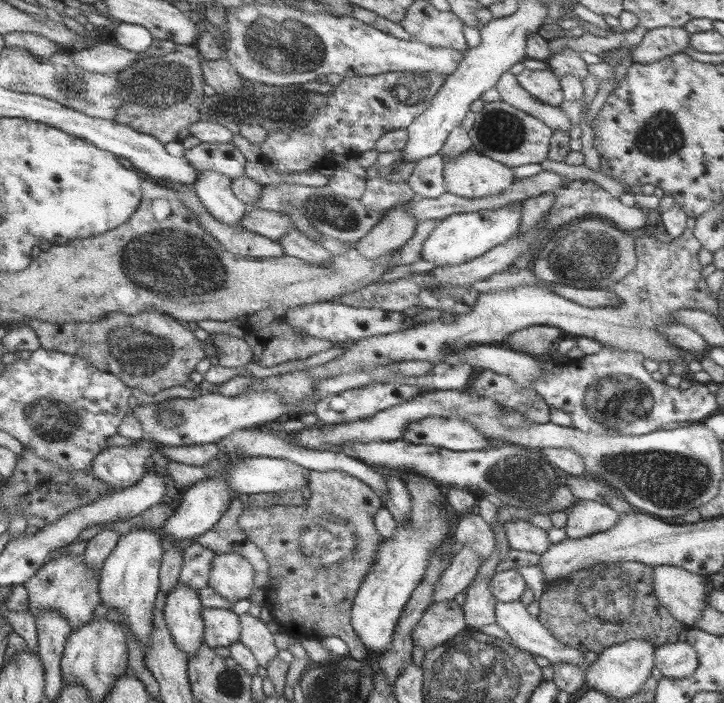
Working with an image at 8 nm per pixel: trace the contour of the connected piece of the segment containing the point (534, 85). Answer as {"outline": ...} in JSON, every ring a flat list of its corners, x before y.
{"outline":[[525,68,515,77,522,88,544,104,560,107,565,100,562,82,550,69,542,71]]}

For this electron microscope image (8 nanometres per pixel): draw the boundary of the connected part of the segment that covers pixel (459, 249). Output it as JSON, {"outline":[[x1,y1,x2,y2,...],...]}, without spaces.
{"outline":[[510,203,502,208,494,210,482,210,479,212,452,214,448,218,438,222,438,226,430,232,426,238,420,253,428,267,458,266,465,262,482,257,484,253,503,245,512,239,520,230,520,222,523,221,522,203]]}

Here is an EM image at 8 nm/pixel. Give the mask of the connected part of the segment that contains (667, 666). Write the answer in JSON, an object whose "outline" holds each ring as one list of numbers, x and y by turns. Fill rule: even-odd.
{"outline":[[687,642,668,643,658,648,655,667,665,678,688,678,698,669,697,650]]}

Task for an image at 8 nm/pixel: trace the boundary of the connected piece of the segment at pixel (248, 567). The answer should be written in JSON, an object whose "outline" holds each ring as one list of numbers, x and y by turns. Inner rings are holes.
{"outline":[[230,552,216,554,207,585,222,598,236,603,252,594,254,569,252,563,241,554]]}

